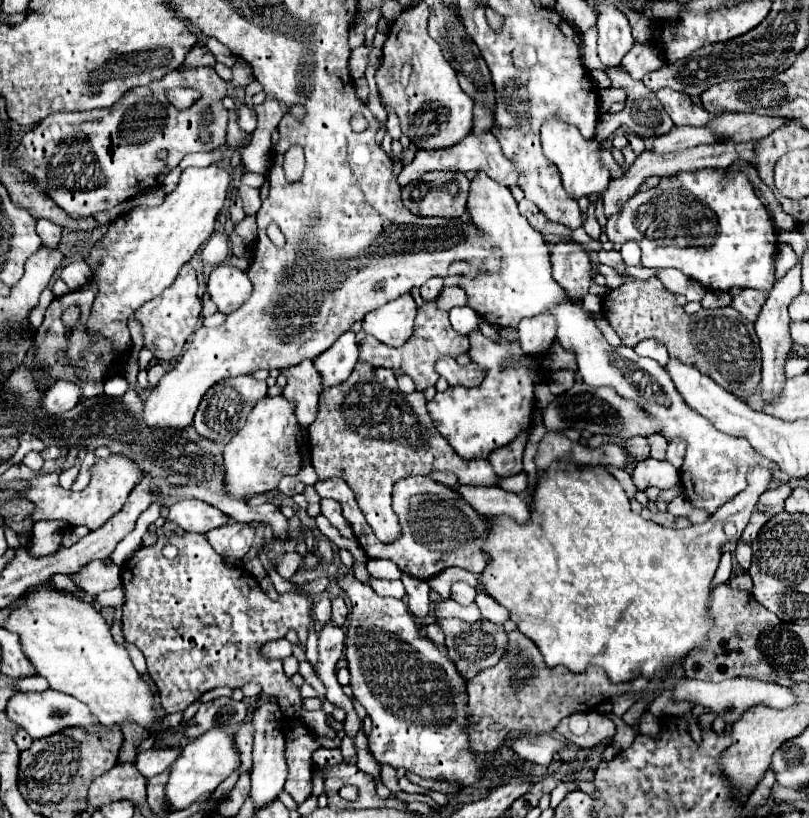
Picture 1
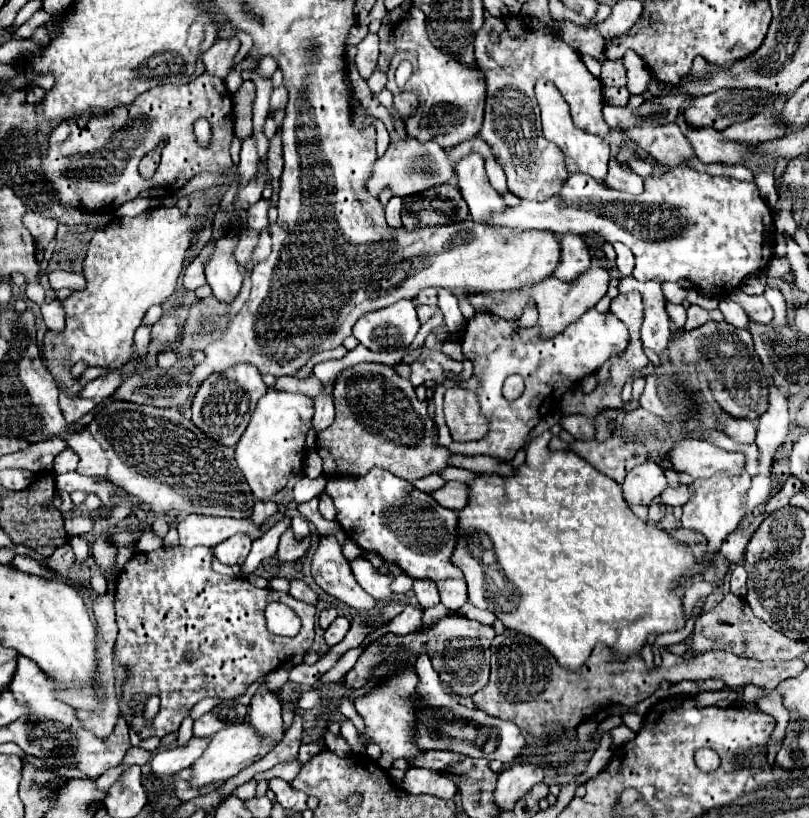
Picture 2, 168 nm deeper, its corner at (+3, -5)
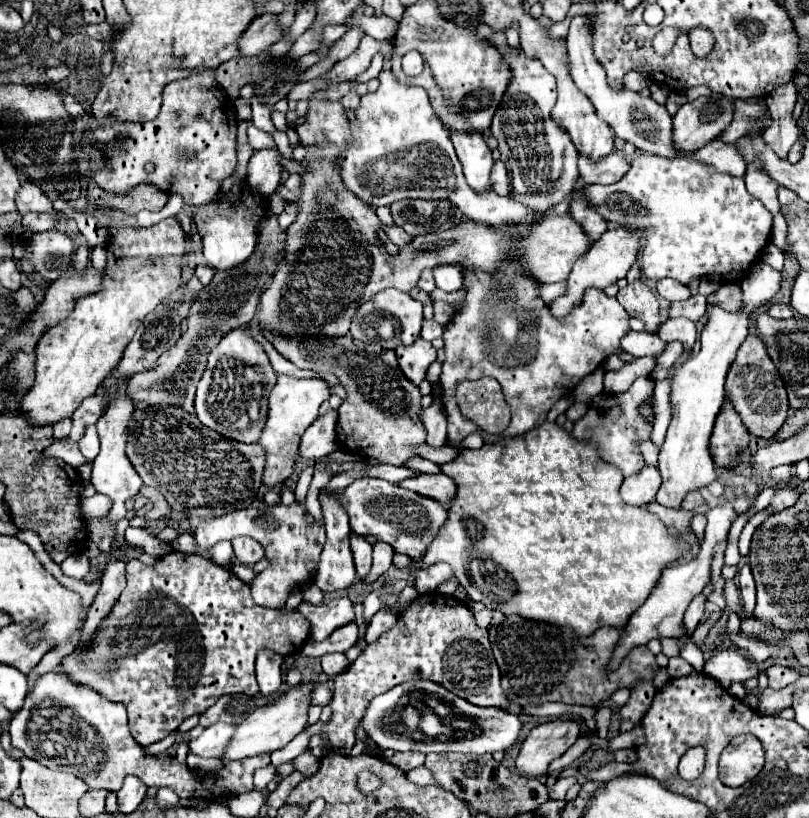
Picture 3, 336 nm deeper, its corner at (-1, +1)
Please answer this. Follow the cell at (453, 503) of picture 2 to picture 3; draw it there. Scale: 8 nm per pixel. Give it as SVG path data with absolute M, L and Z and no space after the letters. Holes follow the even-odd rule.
M419 474L415 478L399 482L399 486L413 490L421 496L433 498L441 504L449 504L455 498L455 492L457 492L453 478L449 478L445 474Z

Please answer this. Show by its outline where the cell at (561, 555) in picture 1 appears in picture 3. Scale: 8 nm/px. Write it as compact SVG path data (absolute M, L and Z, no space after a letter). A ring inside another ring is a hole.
M543 422L541 426L529 430L527 434L521 434L519 438L507 438L497 444L483 444L483 448L479 448L479 450L467 450L467 448L461 450L459 458L441 466L443 474L447 474L455 480L457 496L449 504L449 518L447 518L445 526L439 530L439 536L429 546L429 550L423 556L423 560L419 562L419 566L427 570L427 566L433 566L435 562L447 562L447 564L451 564L457 580L461 582L461 586L465 588L469 598L483 602L487 608L501 610L503 614L519 614L519 616L531 618L535 622L555 622L557 626L571 626L571 630L575 632L577 638L587 638L601 626L613 626L617 630L625 628L629 616L647 600L647 596L659 582L661 572L667 566L671 566L673 562L679 562L679 558L691 550L691 544L685 538L677 538L677 534L671 534L667 530L667 526L663 526L663 522L655 514L647 512L643 506L625 504L619 496L619 488L623 484L623 474L615 466L603 462L595 450L597 450L595 444L577 442L571 434L567 434L561 426L557 426L553 422ZM489 558L497 566L501 566L509 576L489 576Z

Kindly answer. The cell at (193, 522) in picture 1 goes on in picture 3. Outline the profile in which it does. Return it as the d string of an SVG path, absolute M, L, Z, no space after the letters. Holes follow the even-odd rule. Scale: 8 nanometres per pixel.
M297 502L291 506L283 506L283 504L267 506L267 512L259 510L259 508L243 508L243 510L235 510L231 514L219 516L219 518L201 520L197 524L197 528L193 530L193 536L201 548L199 554L205 558L209 558L205 554L205 548L209 548L221 540L231 540L237 536L255 538L267 550L267 558L271 560L271 566L253 580L253 584L251 584L253 600L259 606L281 608L281 606L285 606L285 600L293 588L303 586L313 580L317 562L319 562L319 554L325 544L323 524L309 522L305 514L307 514L305 508Z

